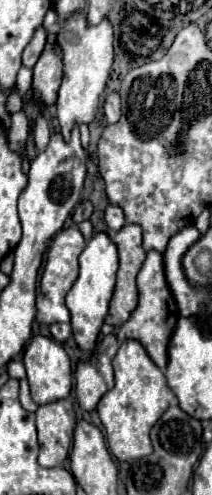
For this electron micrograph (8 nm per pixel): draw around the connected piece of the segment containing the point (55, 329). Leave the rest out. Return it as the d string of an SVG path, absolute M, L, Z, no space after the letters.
M53 324L51 326L51 336L57 342L65 342L71 336L71 324Z

